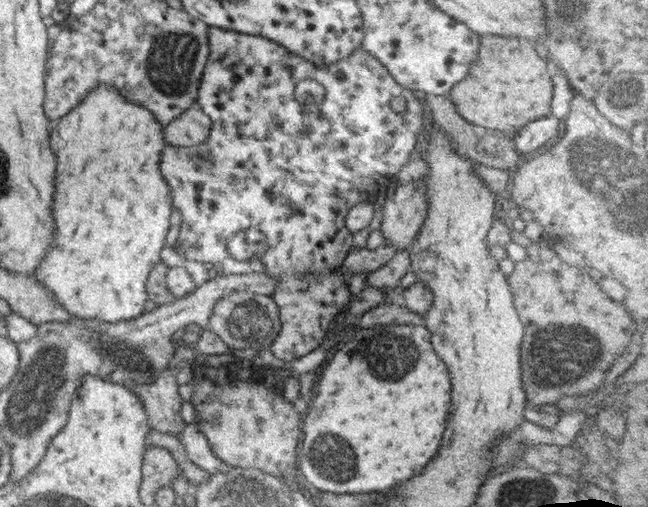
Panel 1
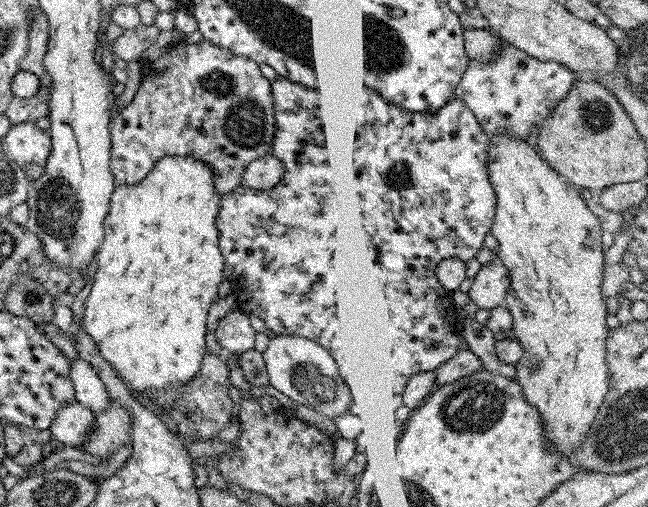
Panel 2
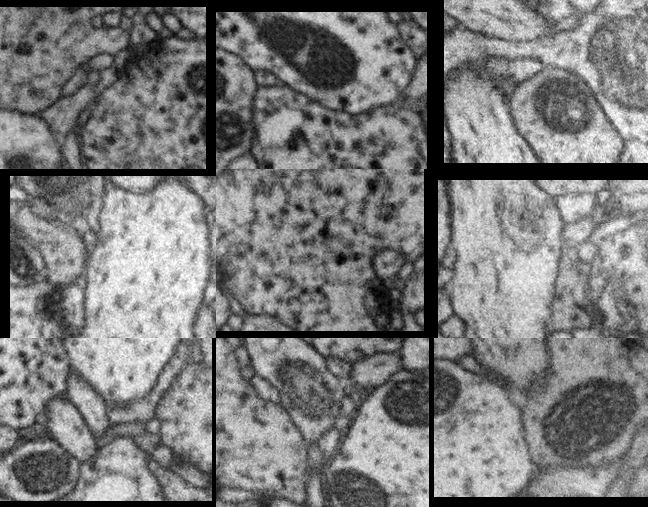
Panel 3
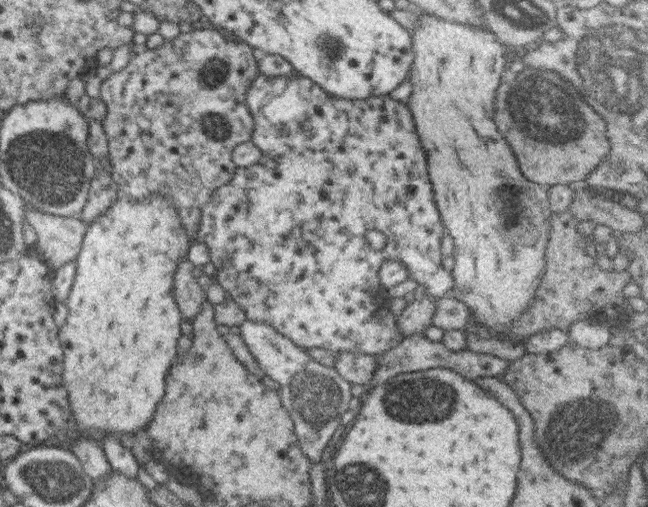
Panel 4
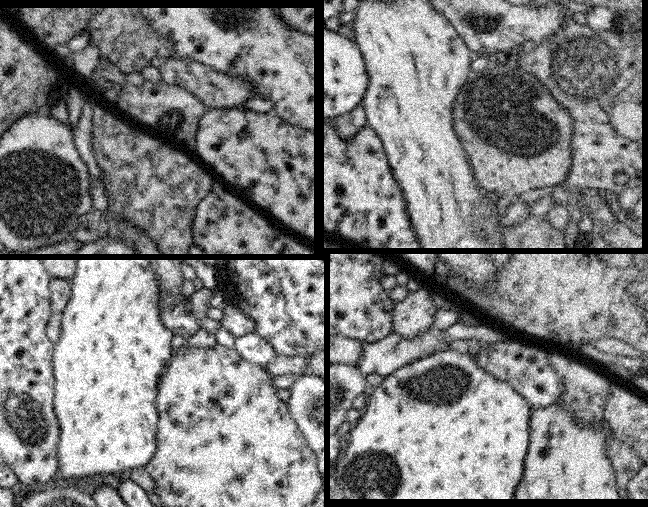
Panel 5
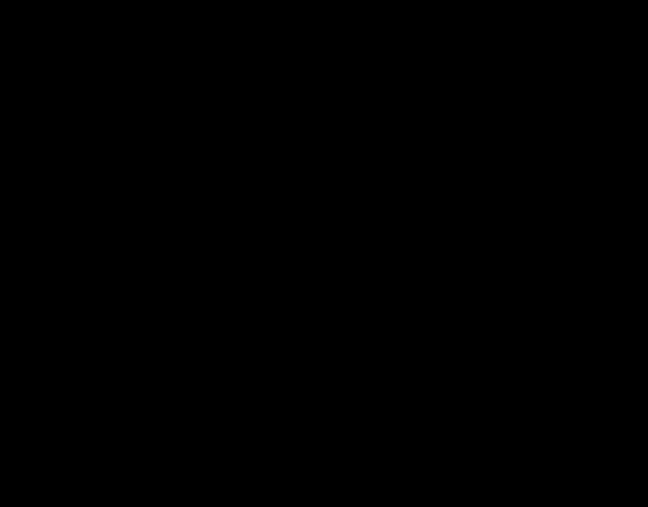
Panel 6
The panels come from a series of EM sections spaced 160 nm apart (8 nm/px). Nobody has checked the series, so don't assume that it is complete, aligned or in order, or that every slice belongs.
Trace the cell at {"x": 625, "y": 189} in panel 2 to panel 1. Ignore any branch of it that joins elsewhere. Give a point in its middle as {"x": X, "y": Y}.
{"x": 536, "y": 133}

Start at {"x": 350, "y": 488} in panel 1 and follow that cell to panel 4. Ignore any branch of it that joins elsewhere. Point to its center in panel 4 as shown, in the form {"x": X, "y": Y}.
{"x": 440, "y": 457}

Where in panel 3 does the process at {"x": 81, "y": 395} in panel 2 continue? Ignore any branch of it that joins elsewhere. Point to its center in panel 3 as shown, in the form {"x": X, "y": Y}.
{"x": 78, "y": 392}

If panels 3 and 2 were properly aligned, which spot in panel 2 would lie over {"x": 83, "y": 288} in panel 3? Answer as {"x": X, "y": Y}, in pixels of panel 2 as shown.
{"x": 79, "y": 297}

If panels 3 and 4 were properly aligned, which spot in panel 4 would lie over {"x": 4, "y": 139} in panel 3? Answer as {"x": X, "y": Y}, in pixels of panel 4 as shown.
{"x": 15, "y": 132}

